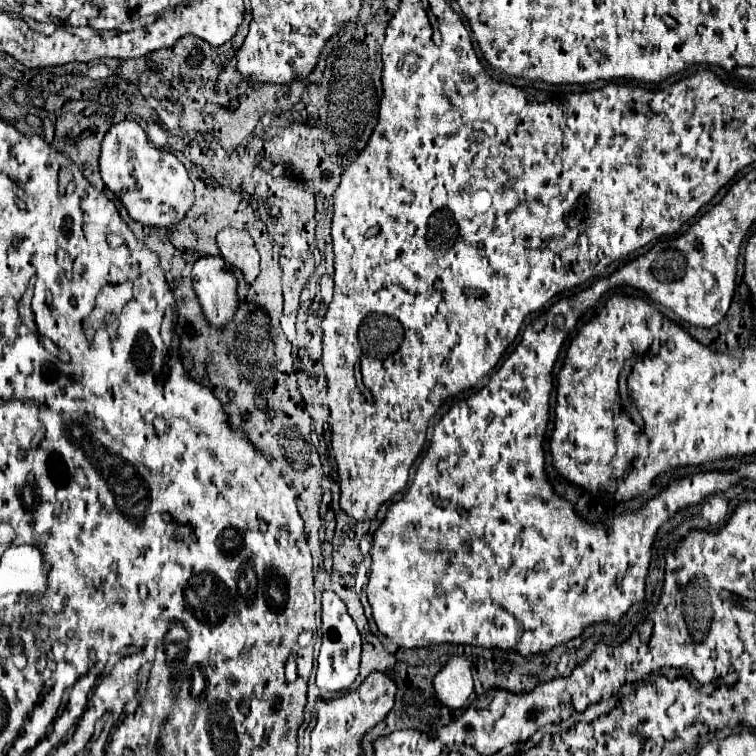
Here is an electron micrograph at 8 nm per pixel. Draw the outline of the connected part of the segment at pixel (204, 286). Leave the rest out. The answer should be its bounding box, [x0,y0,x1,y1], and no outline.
[192,256,240,328]

